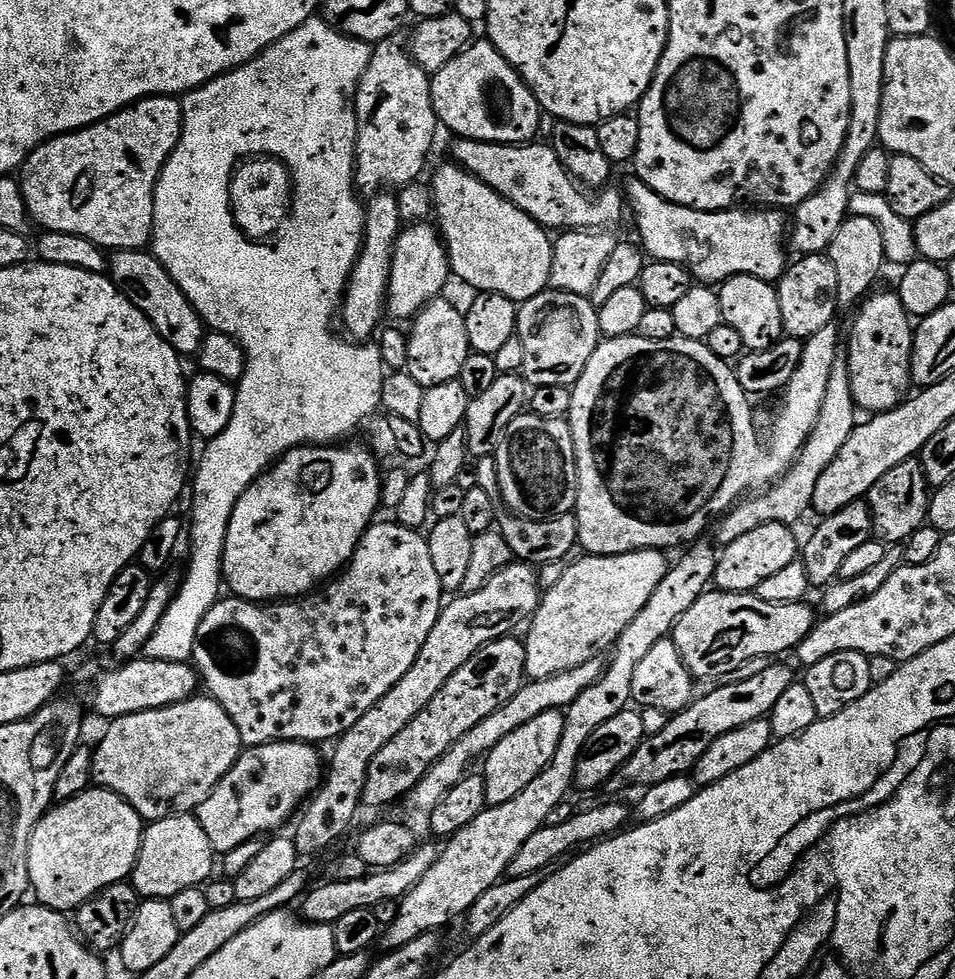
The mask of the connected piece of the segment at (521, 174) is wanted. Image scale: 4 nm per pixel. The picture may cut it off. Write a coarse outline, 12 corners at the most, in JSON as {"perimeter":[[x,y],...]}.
{"perimeter":[[463,138],[455,163],[545,230],[608,230],[626,200],[589,194],[547,143]]}

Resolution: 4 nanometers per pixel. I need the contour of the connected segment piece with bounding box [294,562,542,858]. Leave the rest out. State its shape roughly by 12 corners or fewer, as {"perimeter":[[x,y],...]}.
{"perimeter":[[533,565],[441,607],[414,666],[335,741],[296,853],[347,834],[366,770],[454,670],[531,621]]}

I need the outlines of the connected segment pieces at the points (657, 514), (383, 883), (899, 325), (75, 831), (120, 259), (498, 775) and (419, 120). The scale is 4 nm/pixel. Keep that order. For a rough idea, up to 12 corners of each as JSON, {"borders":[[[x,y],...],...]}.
{"borders":[[[842,332],[768,444],[703,340],[601,339],[572,388],[579,547],[699,541],[780,479]],[[417,843],[398,866],[329,879],[303,897],[303,919],[331,924],[350,910],[403,900],[434,866]],[[895,291],[869,295],[846,336],[857,409],[909,399],[914,320]],[[106,788],[57,803],[28,883],[75,913],[131,877],[145,821]],[[113,251],[106,268],[184,358],[206,331],[151,251]],[[563,711],[538,714],[492,748],[489,805],[510,802],[552,763]],[[381,40],[356,88],[356,191],[415,184],[436,140],[429,73]]]}

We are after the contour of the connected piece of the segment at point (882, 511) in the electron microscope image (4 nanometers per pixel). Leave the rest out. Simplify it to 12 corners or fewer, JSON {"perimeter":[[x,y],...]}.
{"perimeter":[[919,459],[870,486],[875,539],[900,546],[928,524],[932,492]]}

